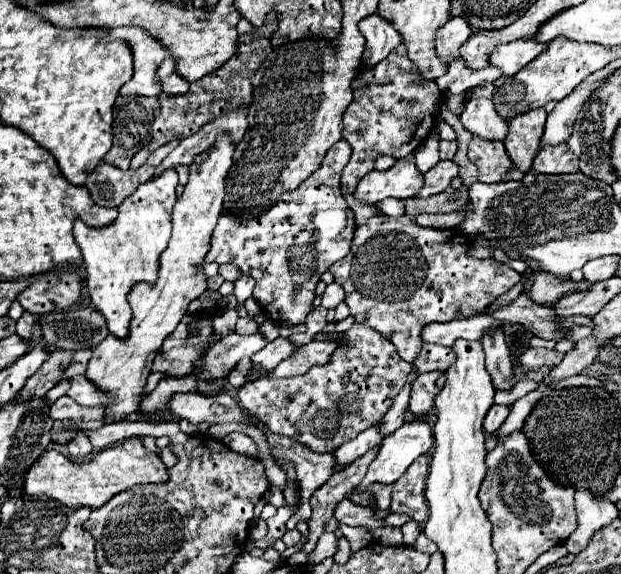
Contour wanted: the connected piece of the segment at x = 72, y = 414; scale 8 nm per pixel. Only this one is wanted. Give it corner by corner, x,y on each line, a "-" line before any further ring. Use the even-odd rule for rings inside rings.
62,395
50,407
50,417
70,421
100,421
104,417
104,407
82,407
68,395

